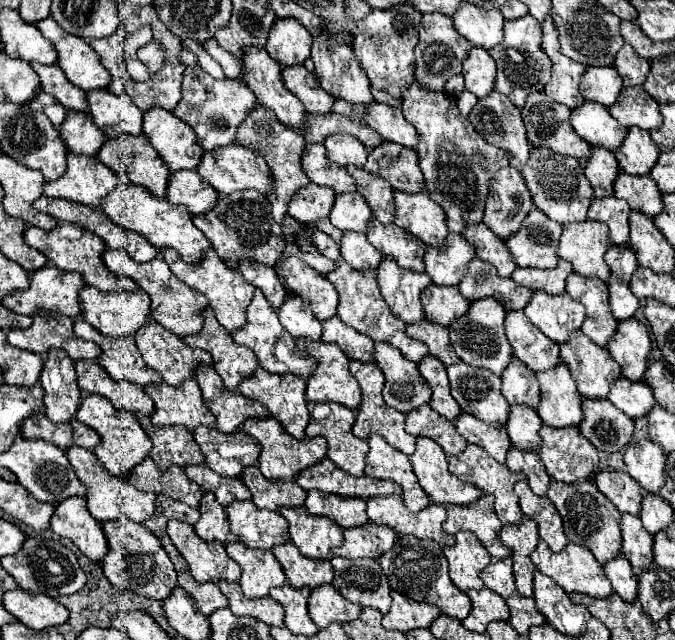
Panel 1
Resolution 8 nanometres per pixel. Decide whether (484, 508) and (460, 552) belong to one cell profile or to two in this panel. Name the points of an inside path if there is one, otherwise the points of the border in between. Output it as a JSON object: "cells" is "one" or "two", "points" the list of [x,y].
{"cells":"two","points":[[454,535],[463,531],[473,532],[476,538],[481,540],[493,561]]}

